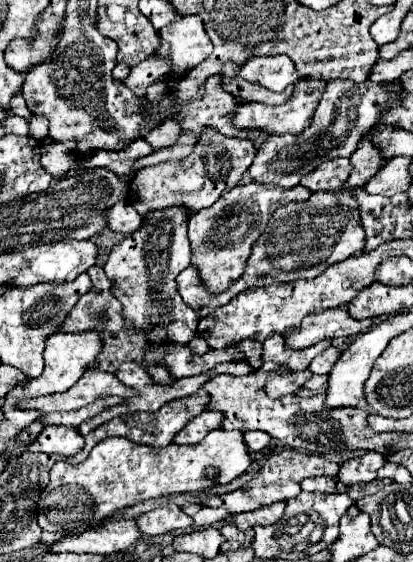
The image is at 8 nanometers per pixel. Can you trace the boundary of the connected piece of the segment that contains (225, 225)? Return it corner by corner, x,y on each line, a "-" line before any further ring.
248,182
226,190
224,196
212,206
192,214
192,226
188,228
188,238
192,242
192,264
198,268
200,276
204,276
204,288
212,294
220,294
228,290
244,272
246,260
250,256
252,244
258,240
260,226
264,230
272,212
288,202
304,202
308,200
308,190
304,186
294,186
288,190
280,190
278,200
276,188
264,186
258,182

